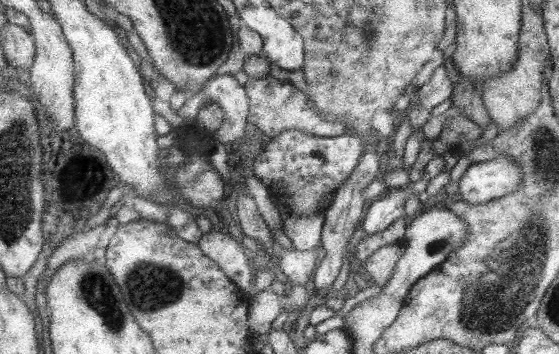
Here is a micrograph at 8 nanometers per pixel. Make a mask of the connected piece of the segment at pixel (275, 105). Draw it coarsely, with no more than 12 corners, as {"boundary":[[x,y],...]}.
{"boundary":[[248,77],[247,122],[264,136],[302,130],[322,137],[346,132],[320,120],[306,96],[284,80]]}

